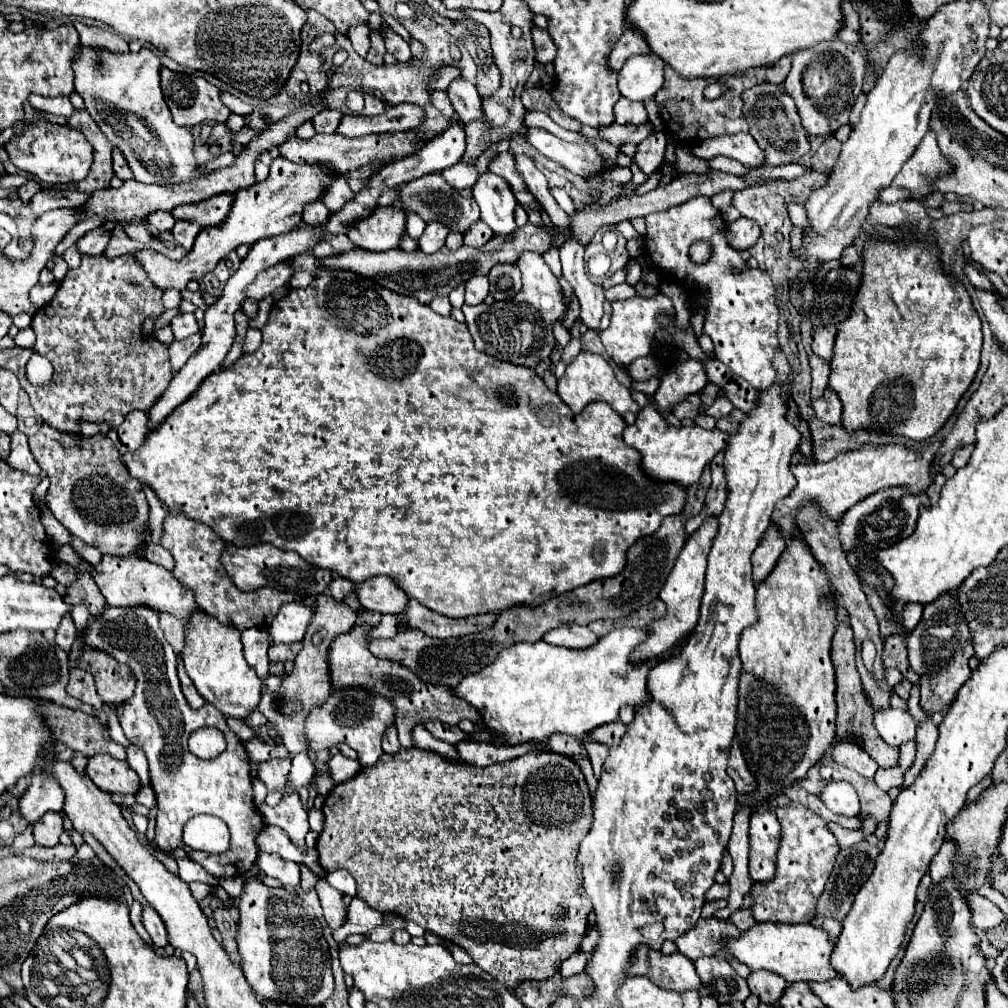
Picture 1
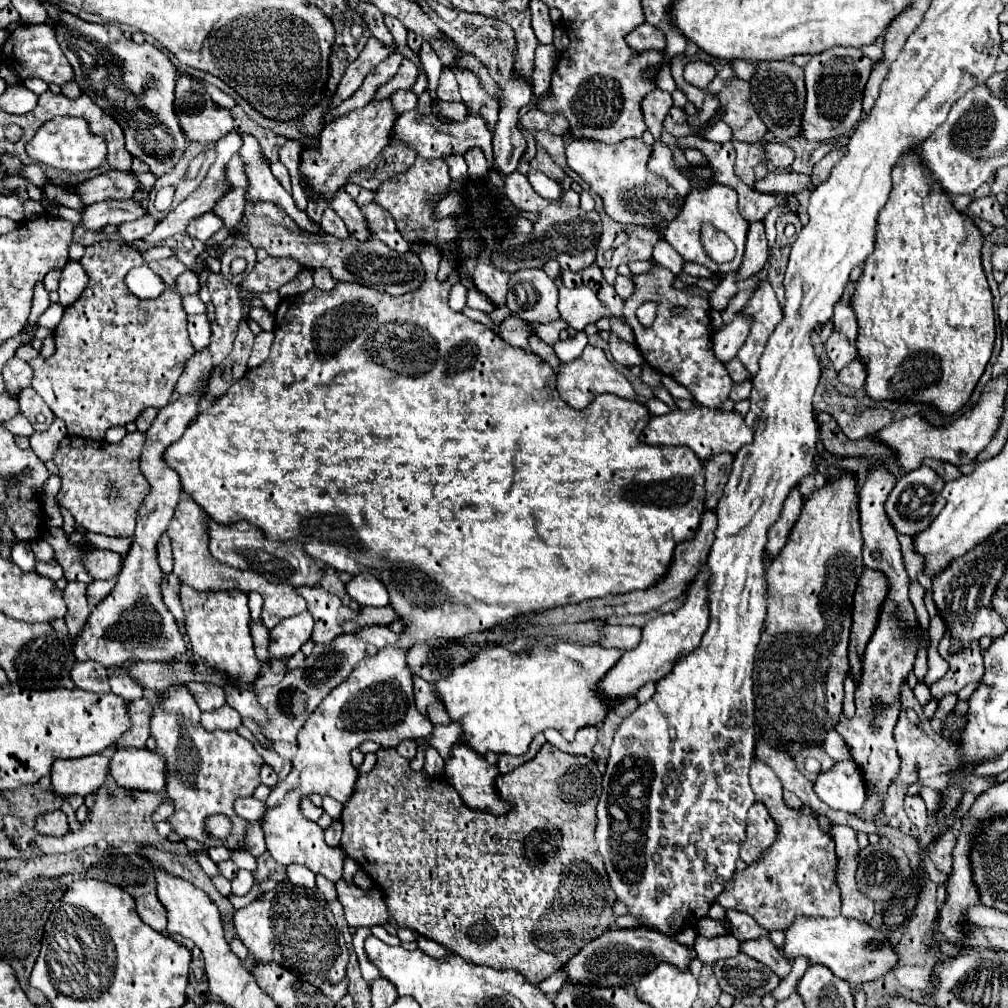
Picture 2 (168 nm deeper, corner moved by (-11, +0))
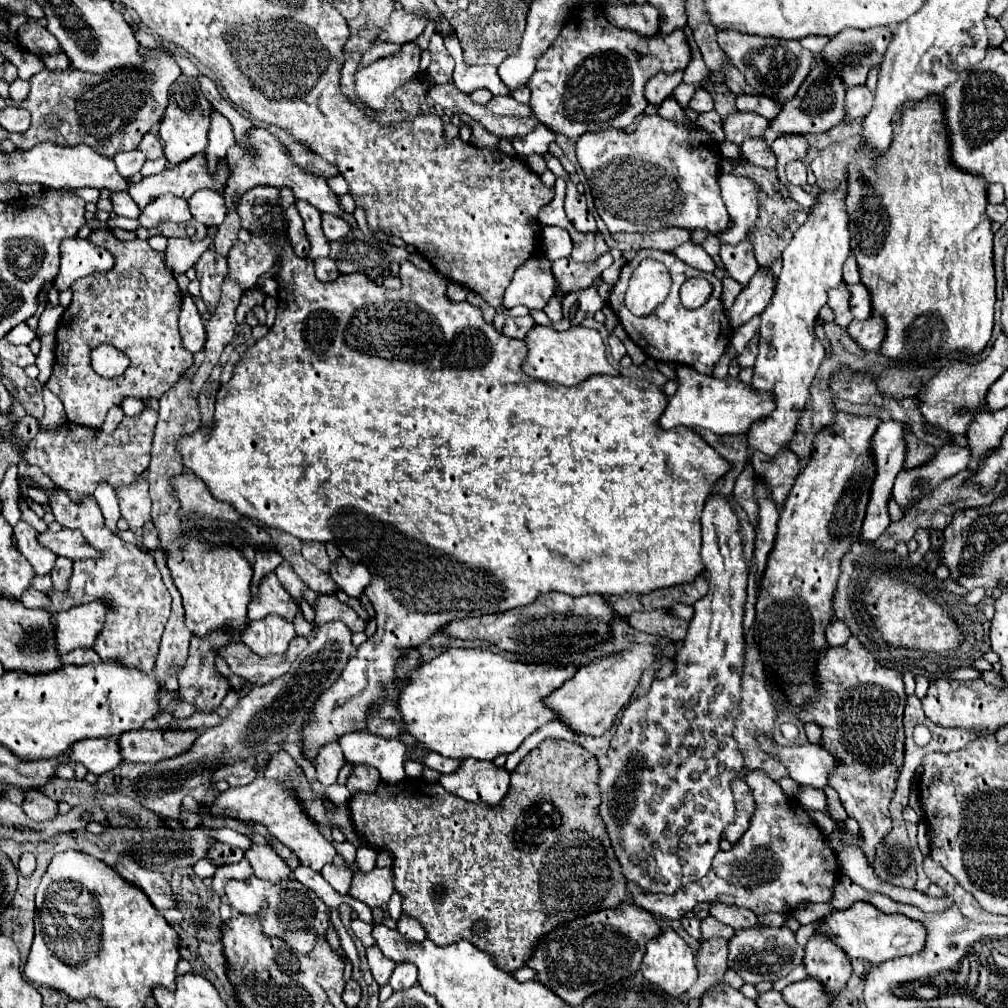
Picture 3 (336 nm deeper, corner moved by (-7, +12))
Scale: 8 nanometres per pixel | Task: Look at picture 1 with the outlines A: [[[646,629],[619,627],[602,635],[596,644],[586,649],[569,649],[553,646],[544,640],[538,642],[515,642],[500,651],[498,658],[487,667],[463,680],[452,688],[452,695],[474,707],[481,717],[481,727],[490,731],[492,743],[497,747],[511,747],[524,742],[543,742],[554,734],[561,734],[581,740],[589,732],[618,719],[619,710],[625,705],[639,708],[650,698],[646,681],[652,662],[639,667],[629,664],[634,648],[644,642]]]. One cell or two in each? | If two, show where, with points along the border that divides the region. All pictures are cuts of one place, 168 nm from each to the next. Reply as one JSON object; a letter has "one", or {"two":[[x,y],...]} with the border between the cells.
{"A":"one"}

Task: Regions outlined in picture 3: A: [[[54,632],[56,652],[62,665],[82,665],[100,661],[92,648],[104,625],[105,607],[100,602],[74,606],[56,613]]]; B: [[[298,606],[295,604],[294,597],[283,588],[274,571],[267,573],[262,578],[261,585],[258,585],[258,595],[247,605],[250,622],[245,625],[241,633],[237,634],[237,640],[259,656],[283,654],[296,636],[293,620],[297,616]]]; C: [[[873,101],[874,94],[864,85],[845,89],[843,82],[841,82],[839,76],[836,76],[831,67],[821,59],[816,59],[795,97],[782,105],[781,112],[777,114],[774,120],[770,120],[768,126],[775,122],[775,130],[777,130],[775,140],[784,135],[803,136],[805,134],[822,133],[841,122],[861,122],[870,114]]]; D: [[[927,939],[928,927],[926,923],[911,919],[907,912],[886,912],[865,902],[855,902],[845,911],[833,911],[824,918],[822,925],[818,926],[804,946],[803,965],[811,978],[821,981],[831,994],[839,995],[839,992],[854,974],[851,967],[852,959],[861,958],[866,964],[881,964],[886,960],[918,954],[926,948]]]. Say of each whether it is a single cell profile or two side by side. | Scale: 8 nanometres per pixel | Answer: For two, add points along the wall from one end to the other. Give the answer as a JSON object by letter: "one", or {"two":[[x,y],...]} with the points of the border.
{"A":{"two":[[91,647],[75,647],[60,655]]},"B":{"two":[[250,621],[260,619],[265,615],[276,614],[292,622]]},"C":{"two":[[846,89],[843,105],[842,121]]},"D":{"two":[[816,931],[829,932],[833,936],[833,940],[851,959]]}}

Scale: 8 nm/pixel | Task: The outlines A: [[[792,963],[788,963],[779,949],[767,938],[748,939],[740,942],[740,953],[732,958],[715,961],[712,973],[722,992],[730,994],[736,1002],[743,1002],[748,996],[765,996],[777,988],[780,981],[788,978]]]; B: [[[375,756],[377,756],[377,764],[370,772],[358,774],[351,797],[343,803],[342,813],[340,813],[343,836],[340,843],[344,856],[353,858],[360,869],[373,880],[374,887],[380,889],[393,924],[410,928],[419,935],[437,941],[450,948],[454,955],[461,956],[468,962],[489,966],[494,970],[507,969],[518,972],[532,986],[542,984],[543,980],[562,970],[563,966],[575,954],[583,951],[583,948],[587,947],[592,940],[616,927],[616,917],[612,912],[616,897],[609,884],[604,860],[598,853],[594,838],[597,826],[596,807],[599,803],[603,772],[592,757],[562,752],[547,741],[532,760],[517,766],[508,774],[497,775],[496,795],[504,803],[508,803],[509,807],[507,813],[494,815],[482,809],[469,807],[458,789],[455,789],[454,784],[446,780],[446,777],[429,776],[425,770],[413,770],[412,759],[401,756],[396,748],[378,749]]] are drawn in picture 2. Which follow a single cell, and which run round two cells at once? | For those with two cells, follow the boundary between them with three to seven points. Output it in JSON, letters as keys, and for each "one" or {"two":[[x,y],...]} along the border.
{"A":{"two":[[740,953],[762,963],[779,981]]},"B":"one"}

